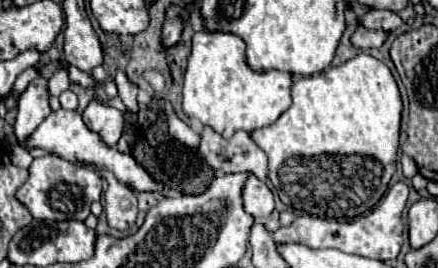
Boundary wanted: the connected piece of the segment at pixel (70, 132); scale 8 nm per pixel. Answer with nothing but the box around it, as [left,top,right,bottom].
[25,109,163,193]

